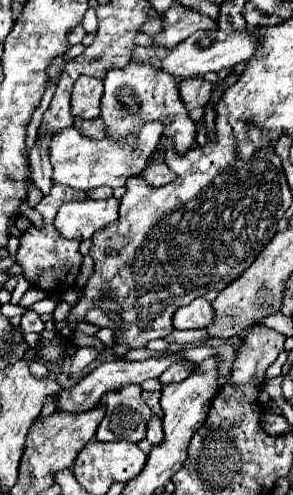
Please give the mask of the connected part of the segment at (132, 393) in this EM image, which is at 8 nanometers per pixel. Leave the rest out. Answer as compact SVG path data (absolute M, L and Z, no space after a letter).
M130 385L104 395L102 407L106 409L106 415L100 421L96 439L100 441L124 439L138 443L146 437L146 425L148 419L154 417L154 413L142 401L140 393L142 393L140 385Z

